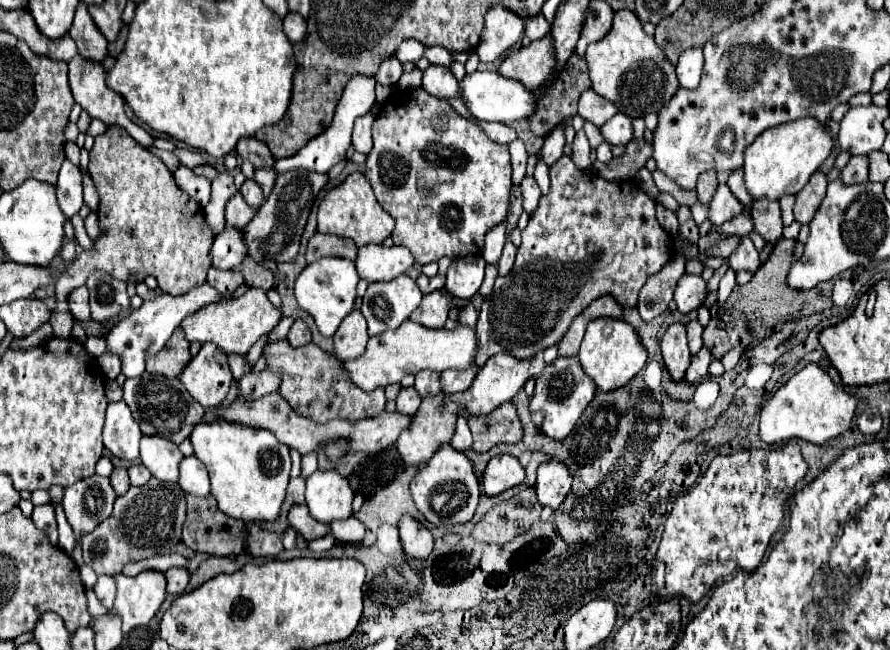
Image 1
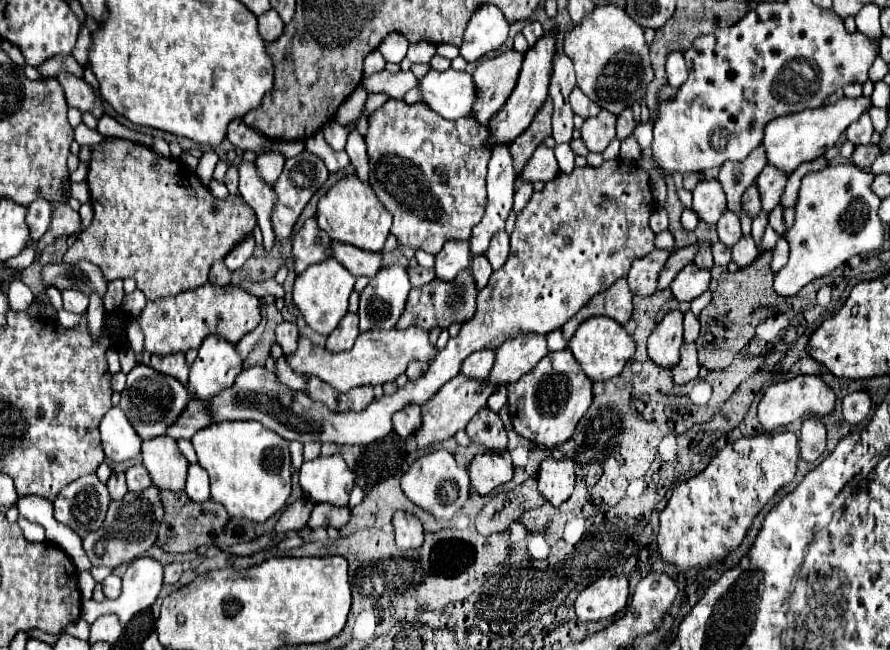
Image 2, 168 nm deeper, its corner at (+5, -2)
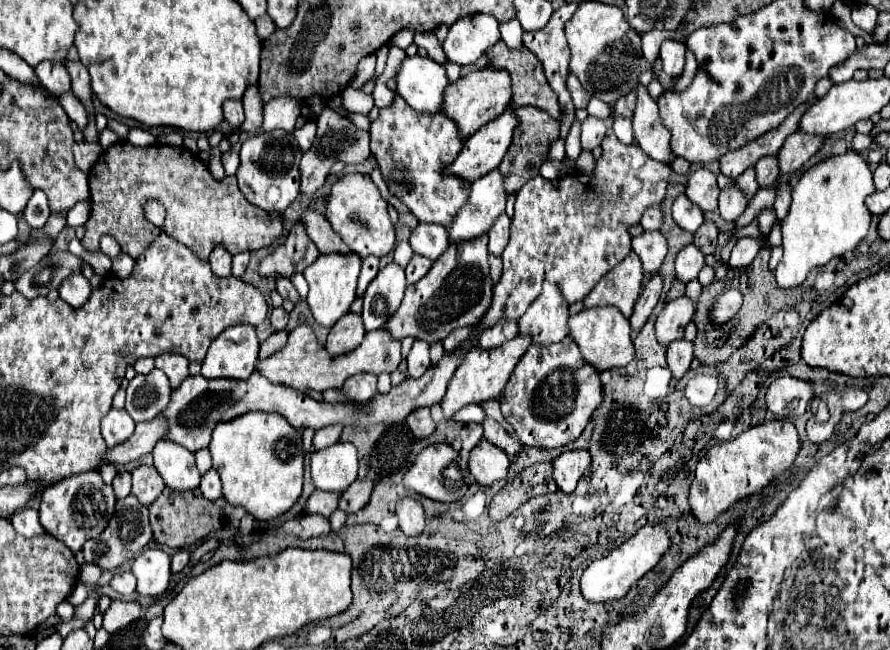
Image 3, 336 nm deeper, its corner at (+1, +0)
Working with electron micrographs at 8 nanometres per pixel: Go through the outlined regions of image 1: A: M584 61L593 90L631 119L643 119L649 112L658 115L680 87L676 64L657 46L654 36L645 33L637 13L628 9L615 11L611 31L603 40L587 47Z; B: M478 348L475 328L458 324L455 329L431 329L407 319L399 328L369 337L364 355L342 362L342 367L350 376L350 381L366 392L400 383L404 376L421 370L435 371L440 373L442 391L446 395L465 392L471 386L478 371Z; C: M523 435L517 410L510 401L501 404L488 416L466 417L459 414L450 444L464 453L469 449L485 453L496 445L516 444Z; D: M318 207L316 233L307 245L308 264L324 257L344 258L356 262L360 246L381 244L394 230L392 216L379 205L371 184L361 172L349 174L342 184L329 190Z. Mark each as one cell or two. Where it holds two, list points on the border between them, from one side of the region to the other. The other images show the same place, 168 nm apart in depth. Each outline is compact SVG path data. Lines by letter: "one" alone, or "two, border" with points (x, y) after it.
A: one
B: two, border (476, 365), (471, 366), (467, 370), (455, 370), (452, 368), (439, 372)
C: two, border (468, 417), (467, 425), (471, 435), (472, 448)
D: two, border (316, 232), (347, 237), (358, 247)

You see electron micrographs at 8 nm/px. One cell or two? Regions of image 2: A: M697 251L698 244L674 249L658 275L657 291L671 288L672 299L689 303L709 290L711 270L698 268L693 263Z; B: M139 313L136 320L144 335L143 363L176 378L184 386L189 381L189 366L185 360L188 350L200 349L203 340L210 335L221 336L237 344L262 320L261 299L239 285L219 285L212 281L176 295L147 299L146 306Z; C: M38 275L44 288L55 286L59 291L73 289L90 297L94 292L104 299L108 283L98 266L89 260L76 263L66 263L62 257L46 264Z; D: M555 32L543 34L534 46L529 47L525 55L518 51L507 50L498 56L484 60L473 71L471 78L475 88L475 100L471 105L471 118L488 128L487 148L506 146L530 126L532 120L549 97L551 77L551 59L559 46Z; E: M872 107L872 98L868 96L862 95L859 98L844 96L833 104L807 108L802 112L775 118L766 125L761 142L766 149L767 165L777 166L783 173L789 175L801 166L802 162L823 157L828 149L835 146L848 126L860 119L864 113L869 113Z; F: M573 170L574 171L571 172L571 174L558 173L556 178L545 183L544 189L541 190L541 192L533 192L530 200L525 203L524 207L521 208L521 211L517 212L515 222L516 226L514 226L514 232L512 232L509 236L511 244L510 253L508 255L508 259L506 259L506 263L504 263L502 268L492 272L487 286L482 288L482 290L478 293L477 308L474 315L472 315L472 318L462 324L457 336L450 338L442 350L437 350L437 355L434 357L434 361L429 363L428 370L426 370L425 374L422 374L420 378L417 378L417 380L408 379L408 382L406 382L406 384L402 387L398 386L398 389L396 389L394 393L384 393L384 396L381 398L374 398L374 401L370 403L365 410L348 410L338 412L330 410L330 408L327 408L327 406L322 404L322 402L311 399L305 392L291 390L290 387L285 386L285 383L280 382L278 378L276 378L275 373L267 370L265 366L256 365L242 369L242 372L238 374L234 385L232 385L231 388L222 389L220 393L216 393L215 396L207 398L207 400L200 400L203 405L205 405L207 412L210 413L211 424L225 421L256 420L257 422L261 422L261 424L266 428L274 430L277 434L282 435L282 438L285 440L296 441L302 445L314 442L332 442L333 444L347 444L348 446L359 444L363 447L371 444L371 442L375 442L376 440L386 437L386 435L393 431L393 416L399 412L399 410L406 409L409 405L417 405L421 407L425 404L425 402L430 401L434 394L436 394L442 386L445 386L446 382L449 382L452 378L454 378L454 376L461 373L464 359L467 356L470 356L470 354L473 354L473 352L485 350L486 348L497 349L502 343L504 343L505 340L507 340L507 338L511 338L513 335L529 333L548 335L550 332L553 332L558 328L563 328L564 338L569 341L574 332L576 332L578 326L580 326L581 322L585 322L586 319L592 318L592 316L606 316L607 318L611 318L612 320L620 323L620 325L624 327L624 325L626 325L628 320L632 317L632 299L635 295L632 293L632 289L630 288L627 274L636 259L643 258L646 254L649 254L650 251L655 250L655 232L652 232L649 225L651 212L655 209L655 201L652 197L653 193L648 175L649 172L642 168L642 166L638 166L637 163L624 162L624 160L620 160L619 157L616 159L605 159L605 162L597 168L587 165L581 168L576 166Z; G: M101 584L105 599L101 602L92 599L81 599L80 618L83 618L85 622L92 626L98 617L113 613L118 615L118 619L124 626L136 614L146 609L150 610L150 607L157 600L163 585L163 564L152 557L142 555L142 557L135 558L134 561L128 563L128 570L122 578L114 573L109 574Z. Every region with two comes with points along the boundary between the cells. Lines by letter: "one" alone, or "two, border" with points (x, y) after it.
A: two, border (692, 263), (686, 264), (673, 277), (669, 287)
B: two, border (145, 351), (158, 354), (174, 353), (176, 351), (184, 353)
C: one
D: two, border (524, 55), (515, 85), (497, 112), (487, 122), (487, 126)
E: one
F: two, border (626, 276), (623, 275), (607, 289), (596, 293), (561, 327)
G: two, border (121, 578), (122, 585), (119, 596), (105, 599)

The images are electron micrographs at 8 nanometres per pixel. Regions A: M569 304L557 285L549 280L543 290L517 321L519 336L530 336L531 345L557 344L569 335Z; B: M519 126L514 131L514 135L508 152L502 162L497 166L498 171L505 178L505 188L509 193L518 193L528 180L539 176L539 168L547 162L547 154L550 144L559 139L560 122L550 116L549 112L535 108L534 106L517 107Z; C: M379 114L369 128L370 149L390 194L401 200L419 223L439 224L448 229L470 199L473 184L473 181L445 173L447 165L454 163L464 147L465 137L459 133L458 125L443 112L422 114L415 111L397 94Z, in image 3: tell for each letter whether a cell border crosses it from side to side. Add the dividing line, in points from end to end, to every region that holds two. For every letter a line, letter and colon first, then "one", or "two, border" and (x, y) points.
A: one
B: one
C: one

